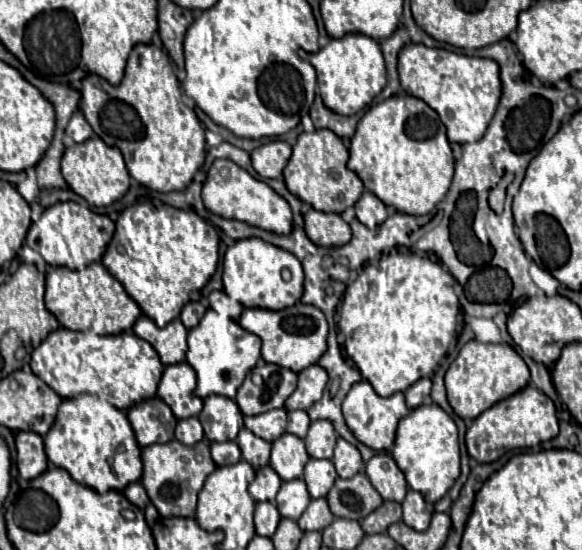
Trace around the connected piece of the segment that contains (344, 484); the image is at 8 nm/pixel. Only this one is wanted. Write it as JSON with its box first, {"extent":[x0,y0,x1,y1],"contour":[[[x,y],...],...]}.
{"extent":[327,472,383,520],"contour":[[[359,472],[353,478],[337,478],[327,494],[327,502],[335,516],[363,520],[371,510],[381,506],[383,498],[371,486],[369,478]]]}

